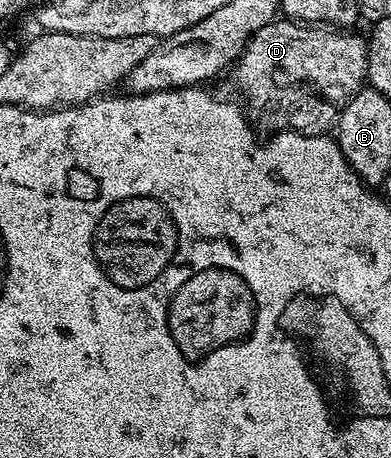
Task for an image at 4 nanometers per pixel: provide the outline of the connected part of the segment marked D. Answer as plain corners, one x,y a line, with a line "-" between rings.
287,17
258,29
231,68
247,114
260,119
269,115
298,135
328,135
336,126
340,108
368,78
368,39
356,33
331,25
305,25

